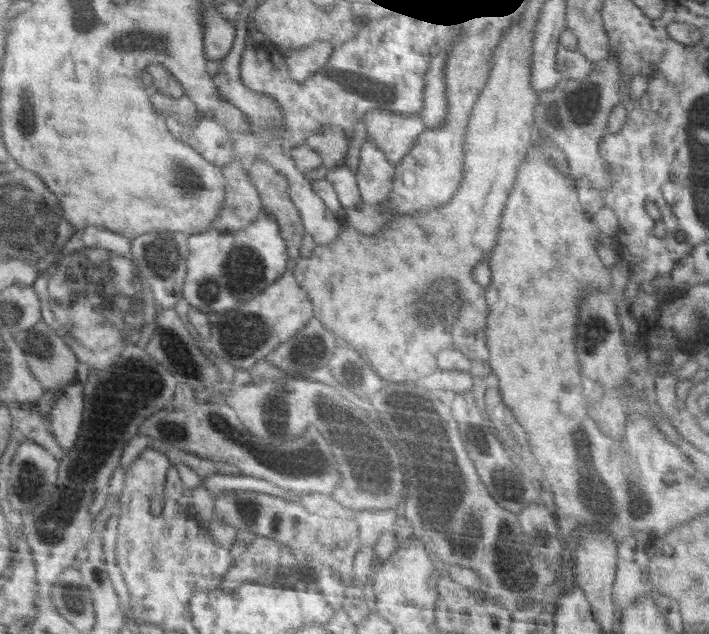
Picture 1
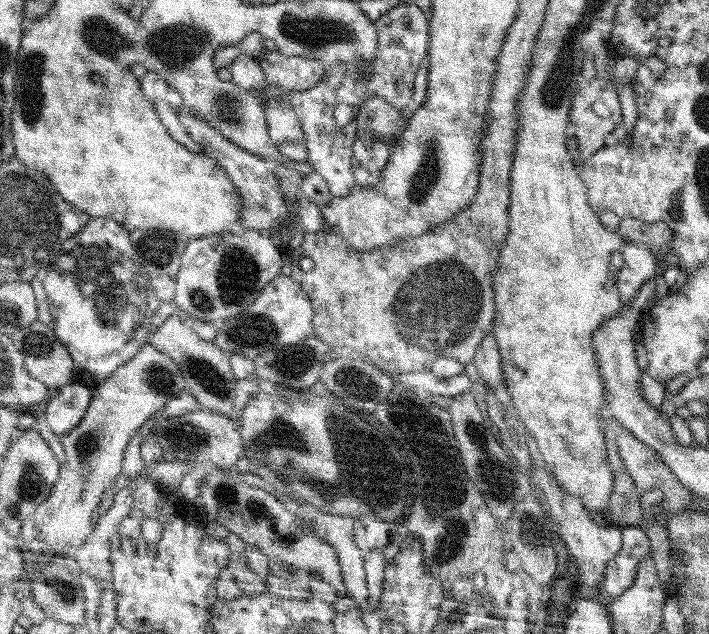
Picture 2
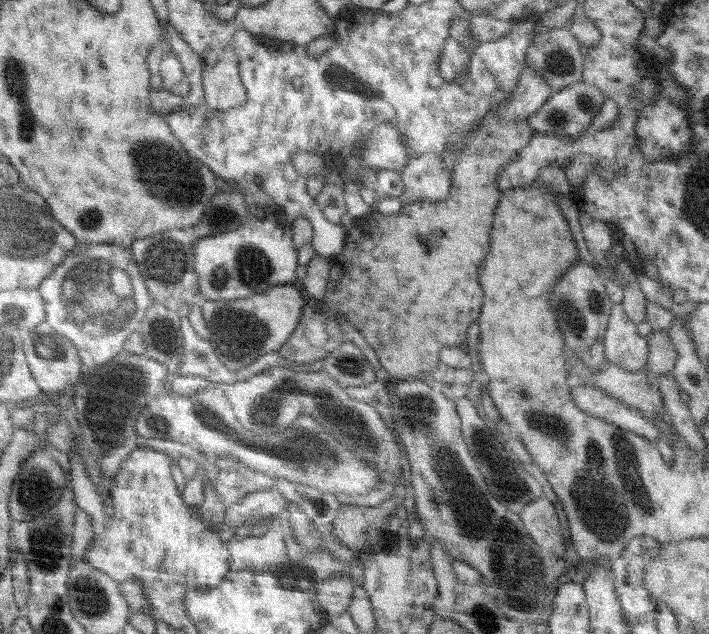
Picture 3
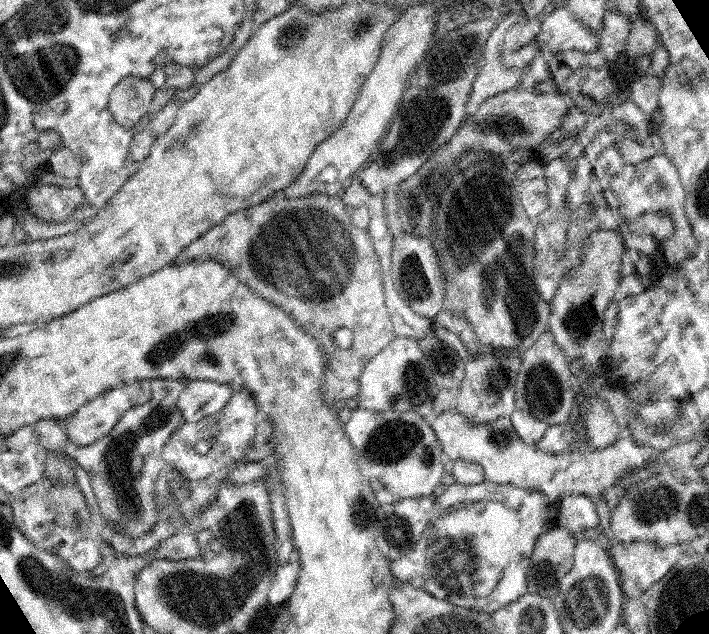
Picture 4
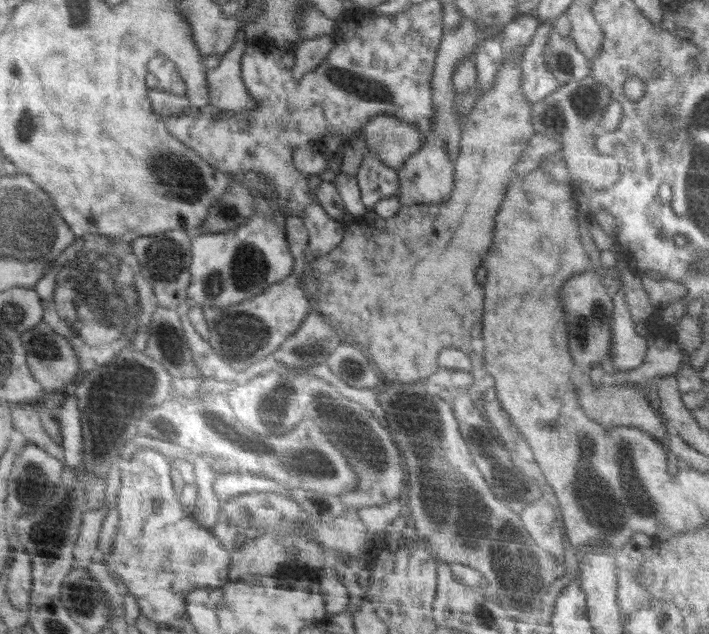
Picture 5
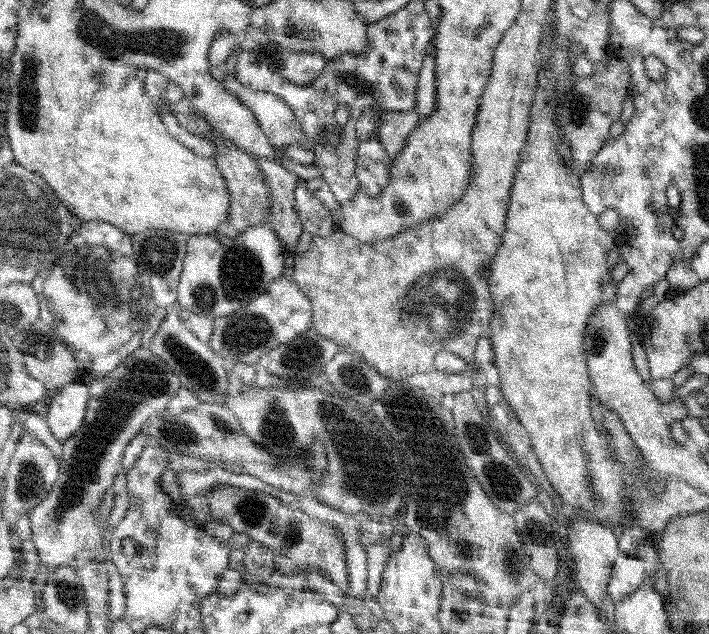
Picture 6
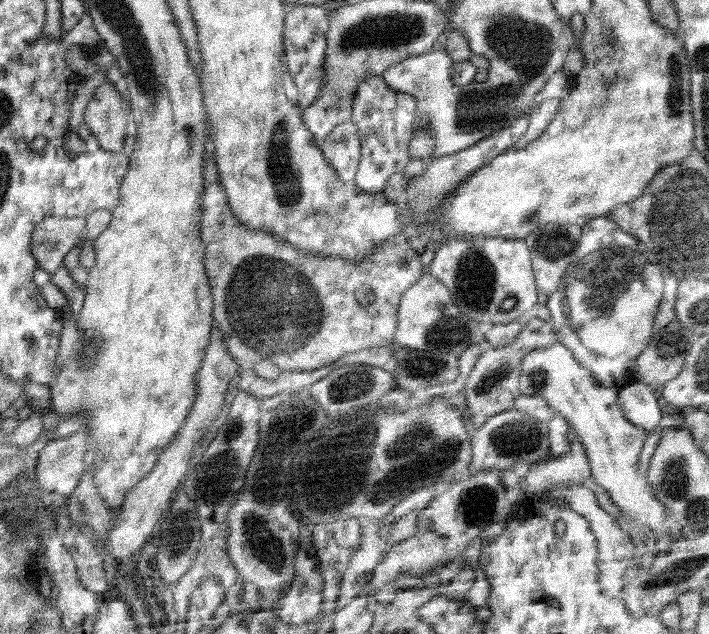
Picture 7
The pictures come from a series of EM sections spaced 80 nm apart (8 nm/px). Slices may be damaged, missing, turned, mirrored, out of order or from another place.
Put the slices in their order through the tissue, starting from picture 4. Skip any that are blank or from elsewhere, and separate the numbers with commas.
4, 7, 2, 6, 1, 5, 3

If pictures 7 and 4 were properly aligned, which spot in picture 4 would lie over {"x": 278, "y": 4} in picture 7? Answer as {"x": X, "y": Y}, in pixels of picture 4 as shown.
{"x": 48, "y": 416}

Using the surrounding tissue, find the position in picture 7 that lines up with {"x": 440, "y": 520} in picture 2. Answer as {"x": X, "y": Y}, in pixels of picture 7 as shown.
{"x": 268, "y": 520}

